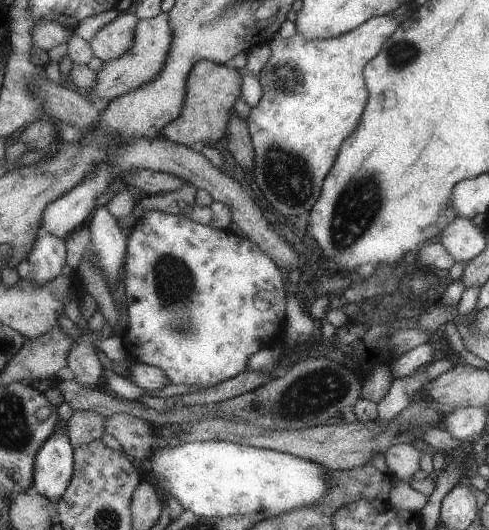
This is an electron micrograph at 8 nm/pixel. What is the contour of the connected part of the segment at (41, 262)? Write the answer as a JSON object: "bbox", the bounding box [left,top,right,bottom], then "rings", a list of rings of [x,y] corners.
{"bbox":[16,233,67,287],"rings":[[[48,233],[37,235],[32,253],[17,264],[16,270],[21,279],[42,287],[60,277],[67,268],[67,240]]]}

